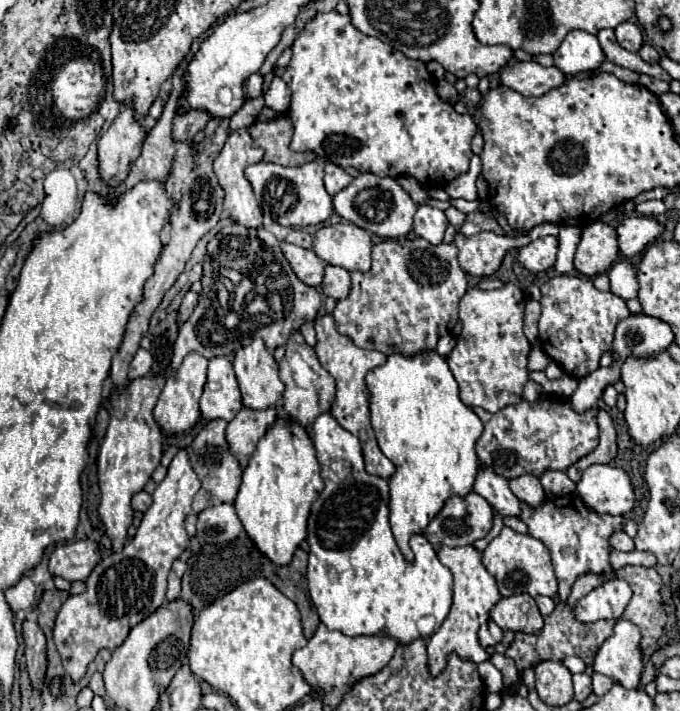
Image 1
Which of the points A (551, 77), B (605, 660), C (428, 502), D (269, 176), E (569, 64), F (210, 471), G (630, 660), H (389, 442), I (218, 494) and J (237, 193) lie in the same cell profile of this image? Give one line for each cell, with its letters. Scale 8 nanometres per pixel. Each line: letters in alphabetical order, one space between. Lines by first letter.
A
B G
C H
D
E
F I
J

